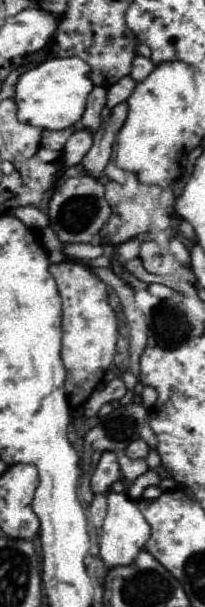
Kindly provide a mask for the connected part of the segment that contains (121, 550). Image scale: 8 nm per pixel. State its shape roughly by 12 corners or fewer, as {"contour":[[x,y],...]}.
{"contour":[[108,494],[99,556],[132,564],[150,524],[128,494]]}

